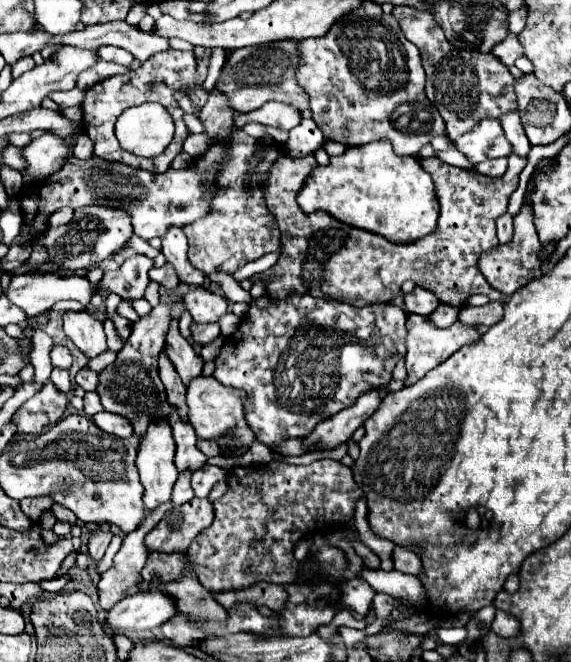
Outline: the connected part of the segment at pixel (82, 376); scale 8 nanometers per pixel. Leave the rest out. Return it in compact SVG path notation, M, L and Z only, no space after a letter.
M82 368L82 370L76 374L76 384L78 384L80 388L84 388L86 392L96 392L98 374L96 374L96 372L90 372L88 368Z

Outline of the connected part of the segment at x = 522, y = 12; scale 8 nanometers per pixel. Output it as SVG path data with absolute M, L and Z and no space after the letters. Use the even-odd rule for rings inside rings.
M525 4L516 11L510 12L508 22L509 31L515 35L519 35L526 25L527 7Z

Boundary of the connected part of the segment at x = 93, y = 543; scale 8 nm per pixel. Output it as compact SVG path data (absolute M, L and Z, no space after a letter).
M98 522L88 524L88 530L90 530L90 538L88 538L88 554L90 554L90 558L98 564L98 562L102 560L102 556L104 556L106 548L108 548L108 544L112 542L114 534L112 534L110 530L102 532Z

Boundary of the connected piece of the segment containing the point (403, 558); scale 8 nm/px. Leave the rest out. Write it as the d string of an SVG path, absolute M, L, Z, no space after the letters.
M396 546L392 552L392 560L394 560L394 568L400 572L408 572L414 576L418 576L422 572L422 560L408 548Z

